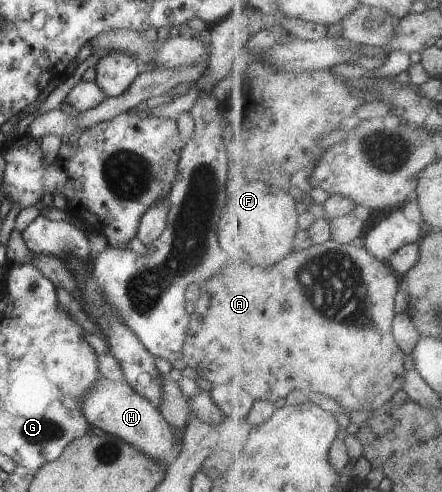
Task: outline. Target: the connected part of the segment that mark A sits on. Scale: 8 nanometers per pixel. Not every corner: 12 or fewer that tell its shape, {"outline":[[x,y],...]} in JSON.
{"outline":[[334,238],[200,285],[211,386],[404,390],[399,272]]}

